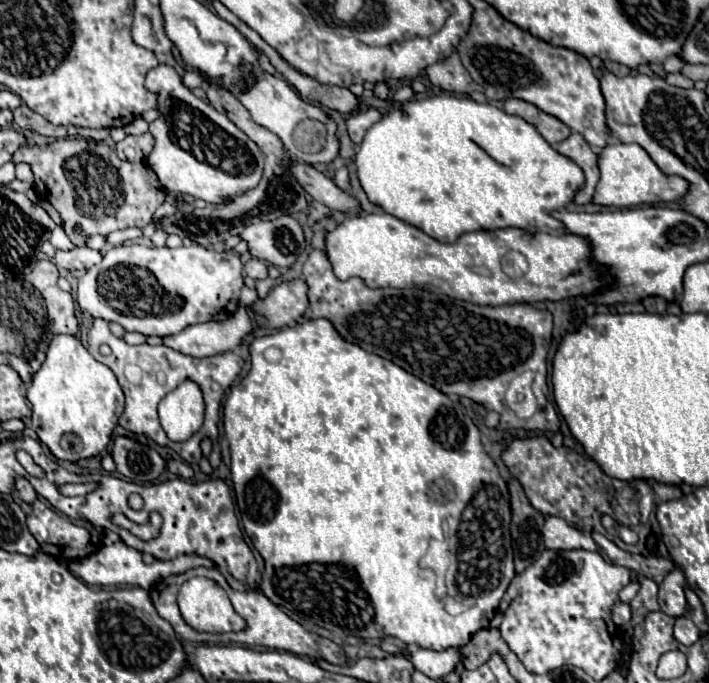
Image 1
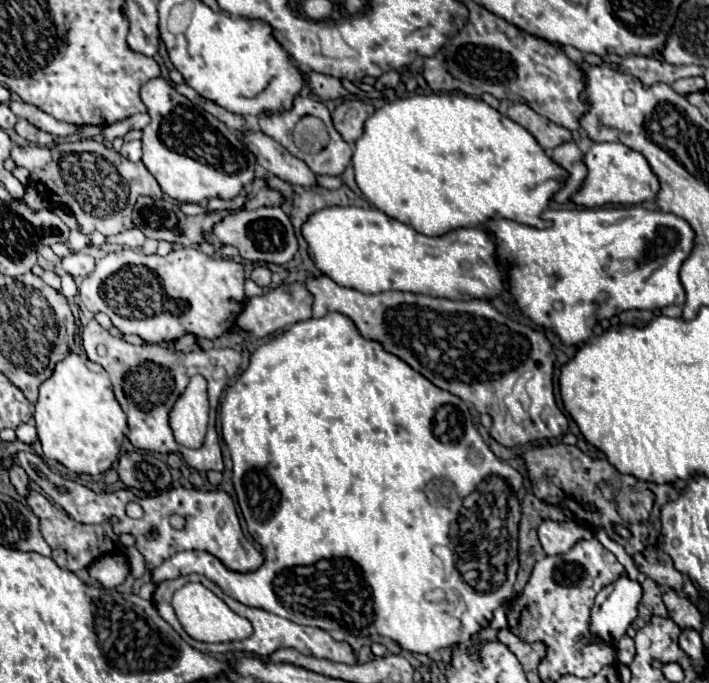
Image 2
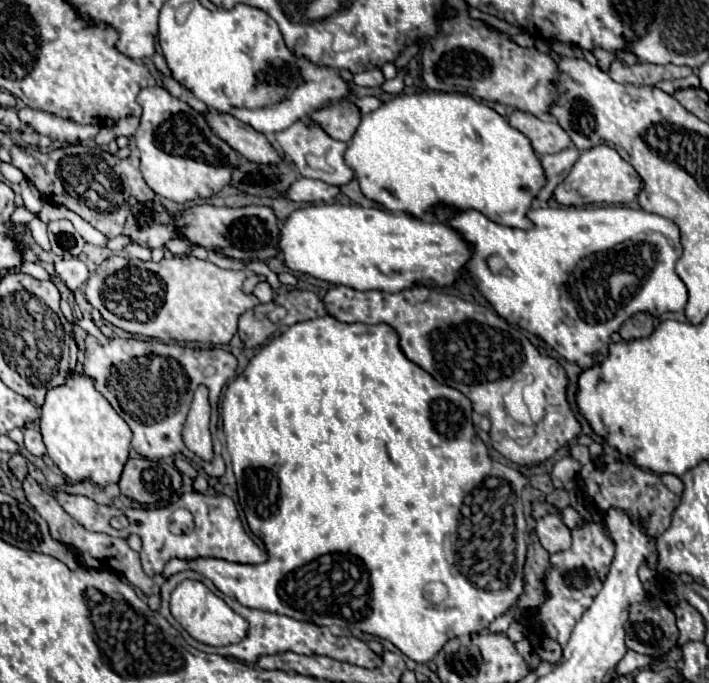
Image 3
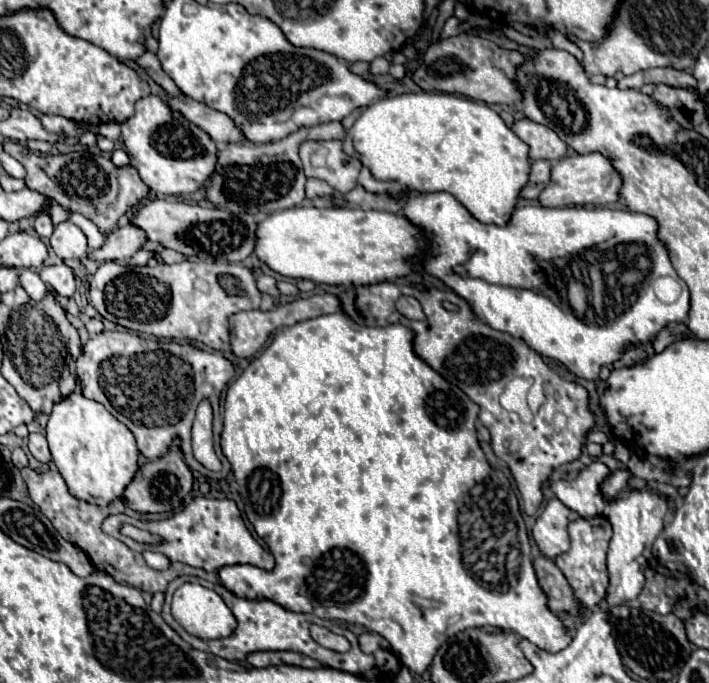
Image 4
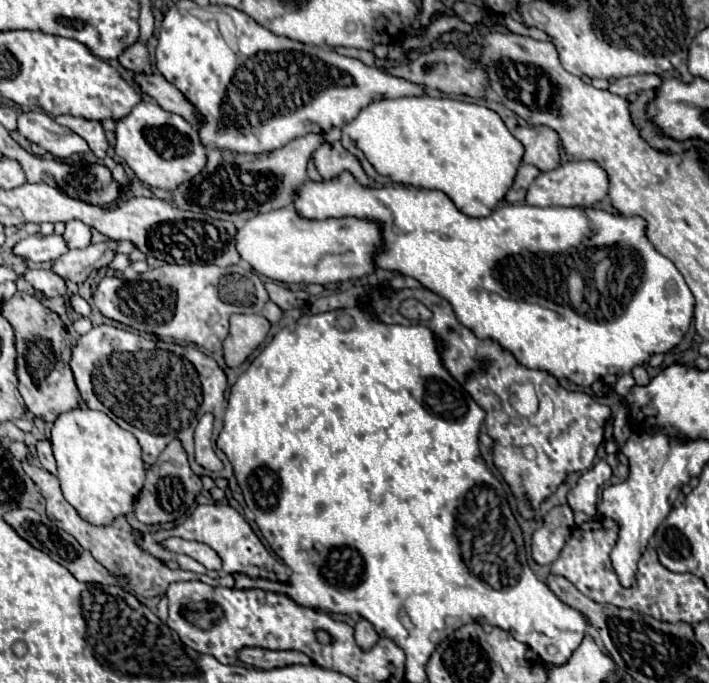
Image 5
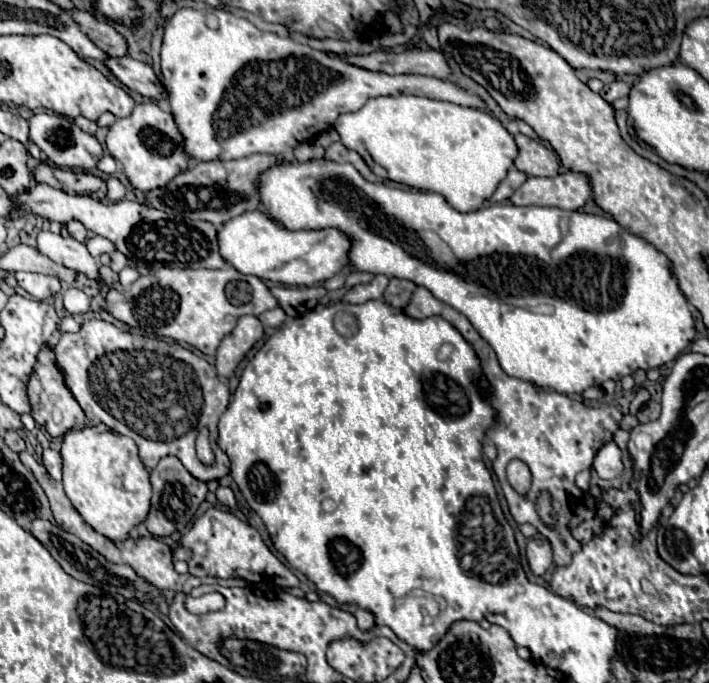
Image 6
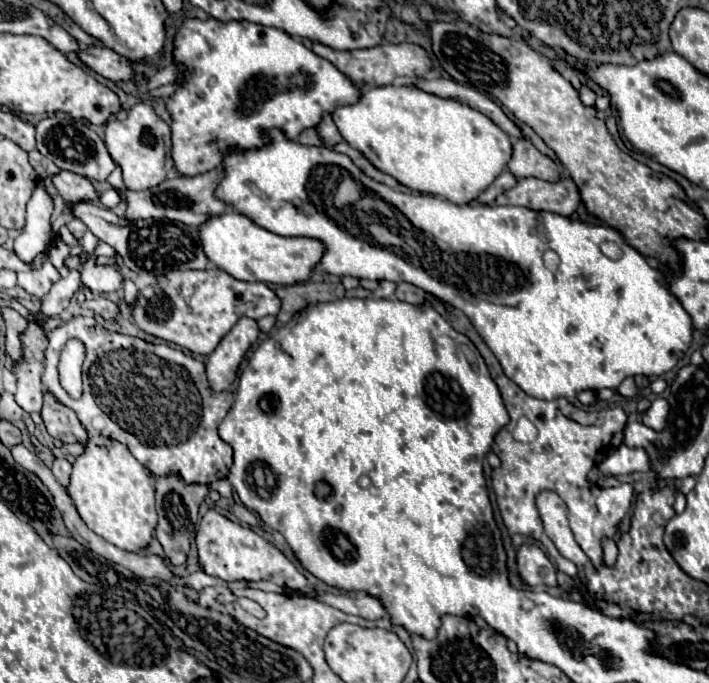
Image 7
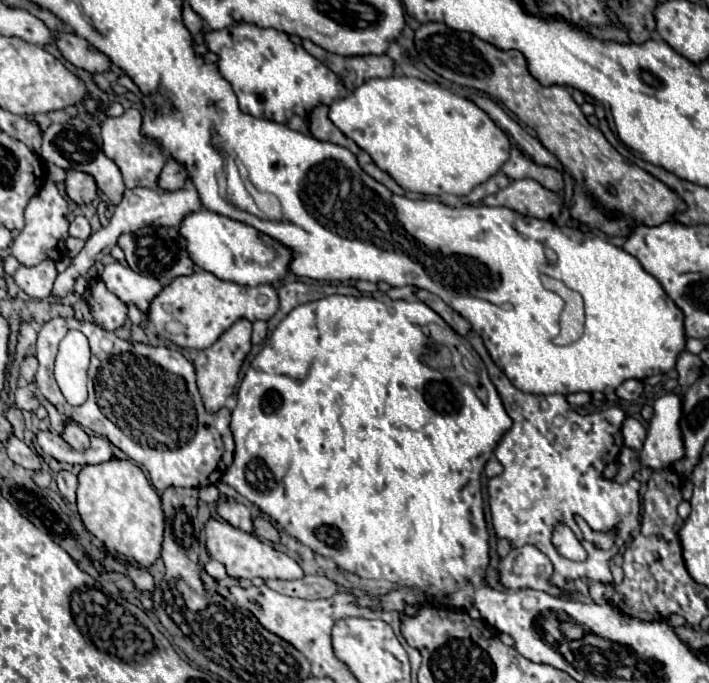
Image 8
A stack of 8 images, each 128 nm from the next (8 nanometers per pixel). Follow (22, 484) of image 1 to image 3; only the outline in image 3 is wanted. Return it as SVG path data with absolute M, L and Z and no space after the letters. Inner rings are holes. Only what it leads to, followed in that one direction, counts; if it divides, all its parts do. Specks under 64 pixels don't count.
M14 454L14 456L10 458L8 466L10 466L10 472L12 472L20 482L26 478L26 474L28 474L28 470L26 470L26 460L24 460L20 454Z

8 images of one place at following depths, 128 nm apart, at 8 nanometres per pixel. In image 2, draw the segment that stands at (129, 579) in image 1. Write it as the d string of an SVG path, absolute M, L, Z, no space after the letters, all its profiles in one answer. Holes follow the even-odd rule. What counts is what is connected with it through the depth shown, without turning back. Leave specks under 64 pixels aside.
M330 312L328 316L322 316L322 318L308 318L308 320L304 320L304 322L296 322L296 324L290 326L282 336L278 336L278 338L274 338L274 340L270 340L270 342L266 342L266 344L262 344L262 346L258 346L256 352L252 354L250 368L246 368L246 372L226 389L225 396L220 406L220 418L221 437L223 438L223 441L226 442L226 446L228 446L228 450L231 453L231 460L234 462L234 476L232 476L232 482L234 482L234 488L236 488L238 504L240 504L242 516L244 516L244 520L246 520L246 524L248 524L248 532L250 532L252 537L256 533L256 542L260 545L262 552L264 552L264 564L262 564L256 572L252 572L252 574L238 574L238 572L230 572L230 570L226 570L226 566L224 566L220 560L216 560L212 554L208 554L208 552L200 552L200 550L178 552L178 554L174 554L174 558L168 558L168 560L162 562L158 568L152 570L150 580L152 580L154 584L160 584L160 582L164 582L164 580L172 580L172 578L178 578L178 576L184 576L184 574L198 572L198 574L204 574L204 576L208 576L210 580L214 580L226 594L230 594L232 598L240 600L240 602L246 604L246 606L264 608L264 610L274 612L274 614L278 614L278 616L282 616L282 618L294 620L296 624L316 626L316 628L322 628L322 630L336 630L336 628L342 628L342 630L346 630L346 632L350 632L350 634L354 634L354 636L362 636L362 638L368 638L368 634L386 636L386 638L392 638L394 642L398 642L404 650L418 652L418 654L432 654L432 652L436 652L436 650L440 650L440 648L448 648L448 646L454 646L454 644L470 642L470 640L472 640L472 632L468 632L468 628L464 628L464 616L472 616L472 620L476 620L476 624L484 624L484 628L486 628L488 622L490 622L490 618L493 616L493 612L499 606L502 606L506 600L512 598L512 588L514 588L516 572L518 572L518 522L520 522L520 502L518 502L518 498L516 498L514 492L522 486L524 476L522 476L518 470L514 470L512 466L500 462L500 460L492 454L492 450L484 444L480 432L474 428L468 406L466 406L458 396L454 396L454 394L450 394L450 392L446 392L446 390L436 388L430 380L426 380L424 376L420 376L416 370L412 370L412 368L410 368L408 364L404 364L400 358L396 358L396 356L384 352L384 350L380 348L380 344L376 344L374 340L364 340L364 338L356 332L356 326L352 324L352 320L348 320L344 314ZM112 552L112 556L100 556L96 564L88 566L88 574L100 582L104 588L116 588L120 586L128 572L128 556L126 552ZM442 580L446 582L446 586L452 590L452 594L454 594L456 600L458 600L456 606L454 606L454 612L452 612L452 614L454 614L454 616L460 616L460 614L464 612L464 616L460 616L460 620L456 620L456 618L452 618L450 614L442 612L442 604L430 602L430 600L442 600L444 592L442 592L442 590L436 590L436 588L442 588Z

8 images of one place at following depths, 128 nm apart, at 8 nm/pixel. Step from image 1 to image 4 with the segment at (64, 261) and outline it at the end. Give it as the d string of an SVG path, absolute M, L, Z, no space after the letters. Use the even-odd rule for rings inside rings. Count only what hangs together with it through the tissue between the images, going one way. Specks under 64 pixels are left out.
M54 264L54 266L46 266L40 272L40 278L44 284L48 284L48 288L52 288L58 296L72 296L76 290L76 276L74 270L66 264Z

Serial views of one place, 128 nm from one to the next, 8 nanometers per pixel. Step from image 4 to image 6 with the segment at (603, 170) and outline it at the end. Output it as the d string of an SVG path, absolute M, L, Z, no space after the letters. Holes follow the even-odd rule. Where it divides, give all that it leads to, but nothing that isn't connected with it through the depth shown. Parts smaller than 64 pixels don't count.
M564 172L554 178L530 176L510 198L516 206L556 206L578 210L592 198L590 180L582 172Z

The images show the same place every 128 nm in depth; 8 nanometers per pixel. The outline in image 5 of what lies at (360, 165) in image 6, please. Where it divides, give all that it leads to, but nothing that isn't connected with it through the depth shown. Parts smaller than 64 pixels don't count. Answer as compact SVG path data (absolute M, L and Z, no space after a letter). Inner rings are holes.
M324 142L316 152L312 152L312 160L324 180L332 180L346 170L356 178L358 184L372 184L370 178L364 174L360 162L340 142Z

